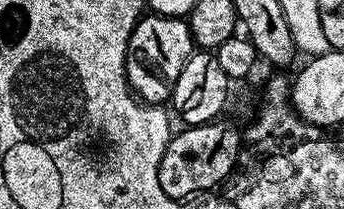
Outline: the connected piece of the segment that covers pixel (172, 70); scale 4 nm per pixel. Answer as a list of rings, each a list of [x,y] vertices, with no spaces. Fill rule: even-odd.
[[[142,16],[133,26],[133,34],[129,36],[127,43],[125,77],[129,81],[129,88],[146,105],[164,106],[172,98],[179,71],[183,71],[187,59],[194,51],[188,20],[179,17]]]

